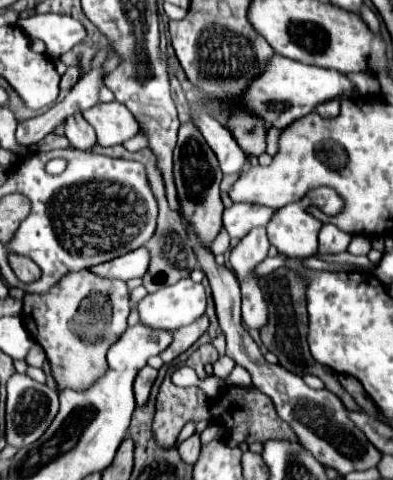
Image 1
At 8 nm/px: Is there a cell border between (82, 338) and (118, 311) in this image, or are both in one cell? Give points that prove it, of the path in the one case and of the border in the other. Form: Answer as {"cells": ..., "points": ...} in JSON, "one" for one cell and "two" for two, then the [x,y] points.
{"cells":"one","points":[[102,338],[105,337]]}

